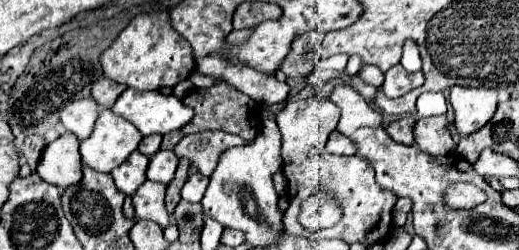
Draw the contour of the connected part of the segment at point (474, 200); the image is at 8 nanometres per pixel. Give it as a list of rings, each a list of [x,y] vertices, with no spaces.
[[[452,184],[444,190],[444,204],[452,210],[468,210],[468,208],[476,208],[478,204],[482,204],[486,200],[486,194],[476,188],[474,184]]]

